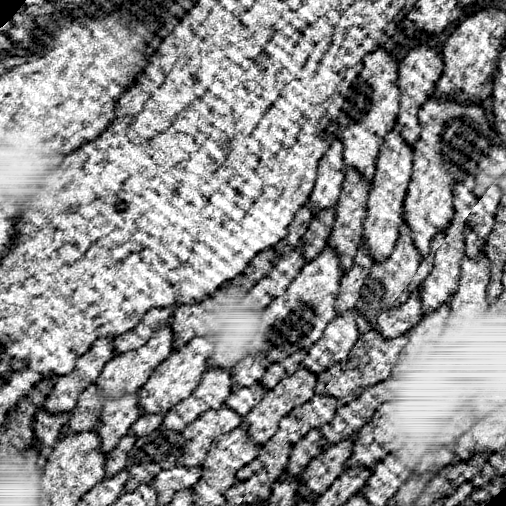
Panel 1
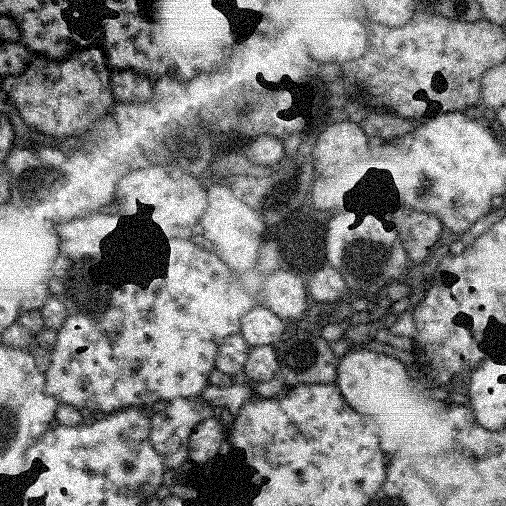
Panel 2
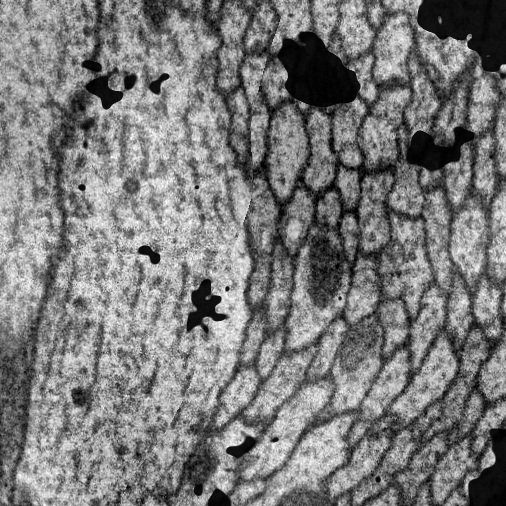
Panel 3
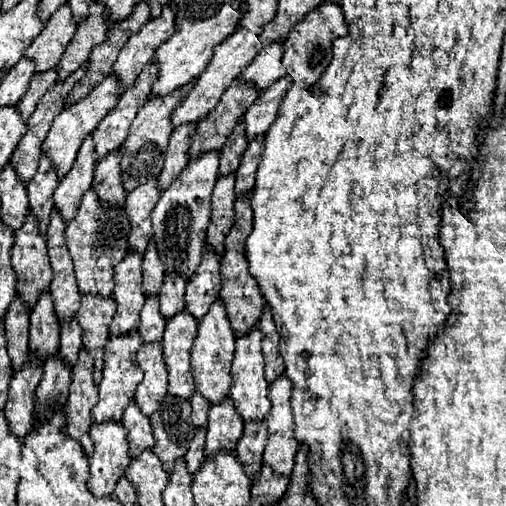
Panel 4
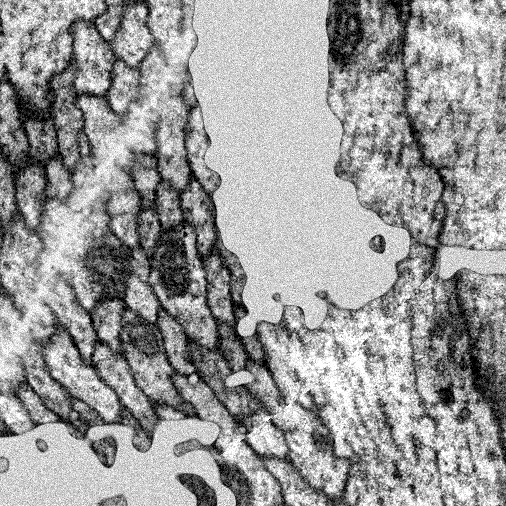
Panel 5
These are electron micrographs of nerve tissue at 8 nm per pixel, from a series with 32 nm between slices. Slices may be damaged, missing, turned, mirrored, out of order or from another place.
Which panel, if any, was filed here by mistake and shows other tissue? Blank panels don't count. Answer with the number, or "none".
2

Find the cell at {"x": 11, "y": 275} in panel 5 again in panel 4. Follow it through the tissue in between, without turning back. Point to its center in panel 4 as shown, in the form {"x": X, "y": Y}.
{"x": 35, "y": 272}

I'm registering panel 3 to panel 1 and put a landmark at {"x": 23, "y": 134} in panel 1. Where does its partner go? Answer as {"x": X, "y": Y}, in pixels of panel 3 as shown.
{"x": 13, "y": 160}

